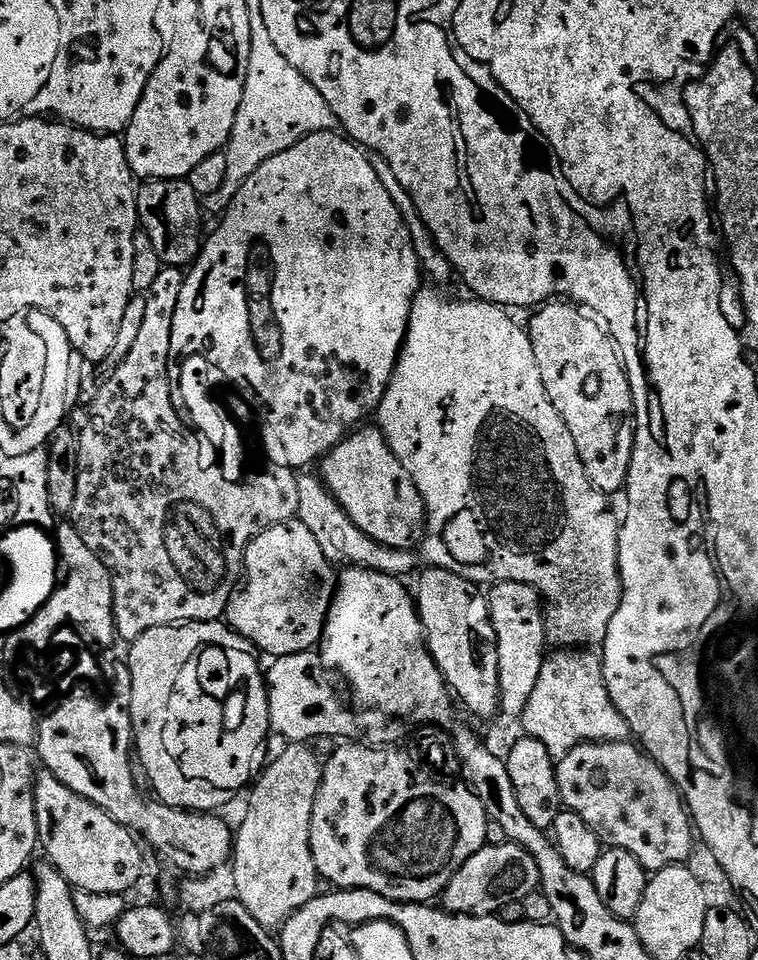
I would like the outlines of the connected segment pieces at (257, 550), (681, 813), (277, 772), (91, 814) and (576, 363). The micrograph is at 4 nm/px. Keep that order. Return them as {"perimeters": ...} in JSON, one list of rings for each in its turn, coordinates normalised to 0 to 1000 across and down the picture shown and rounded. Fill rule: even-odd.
{"perimeters":[[[[394,540],[379,542],[376,546],[363,546],[332,559],[319,576],[319,592],[321,588],[322,601],[318,604],[315,601],[301,628],[301,653],[326,667],[334,676],[355,679],[359,685],[413,678],[422,670],[435,625],[430,617],[427,621],[427,604],[422,601],[430,584],[409,552],[404,552]]],[[[838,774],[765,775],[734,796],[734,814],[740,839],[748,845],[763,848],[763,852],[768,852],[768,856],[773,856],[773,860],[789,869],[793,880],[826,885],[826,890],[834,890],[860,910],[872,908],[875,904],[909,899],[913,871],[916,875],[910,847],[884,809],[868,799],[861,789],[846,782]]],[[[401,773],[381,774],[380,780],[368,791],[352,793],[348,805],[336,809],[331,818],[330,844],[325,856],[309,867],[309,886],[303,897],[306,917],[311,920],[310,936],[315,938],[325,948],[340,960],[355,969],[368,968],[404,940],[409,940],[420,931],[420,914],[408,881],[409,856],[412,841],[420,827],[422,805],[425,803],[423,789],[410,783]]],[[[62,802],[47,805],[47,822],[45,823],[45,848],[50,856],[50,879],[59,888],[62,899],[69,900],[80,908],[96,926],[124,931],[145,931],[157,934],[179,922],[191,907],[190,892],[185,889],[181,872],[162,863],[145,848],[140,848],[129,840],[124,840],[113,831],[98,827],[92,819],[77,815],[71,806]]],[[[723,315],[701,326],[702,334],[694,338],[699,356],[704,360],[704,373],[710,373],[710,386],[715,390],[715,402],[747,440],[757,465],[763,465],[763,477],[773,490],[773,498],[788,510],[809,515],[828,502],[828,486],[834,480],[834,459],[836,457],[836,430],[834,428],[834,407],[823,376],[801,345],[780,328],[772,327],[755,315]]]]}

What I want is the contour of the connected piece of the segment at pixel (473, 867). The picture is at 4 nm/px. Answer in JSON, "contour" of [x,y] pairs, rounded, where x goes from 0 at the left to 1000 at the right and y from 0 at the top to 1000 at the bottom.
{"contour":[[[682,879],[641,881],[613,898],[583,930],[584,949],[598,954],[652,954],[673,941],[683,941],[697,929],[711,926],[712,911],[704,894]]]}

